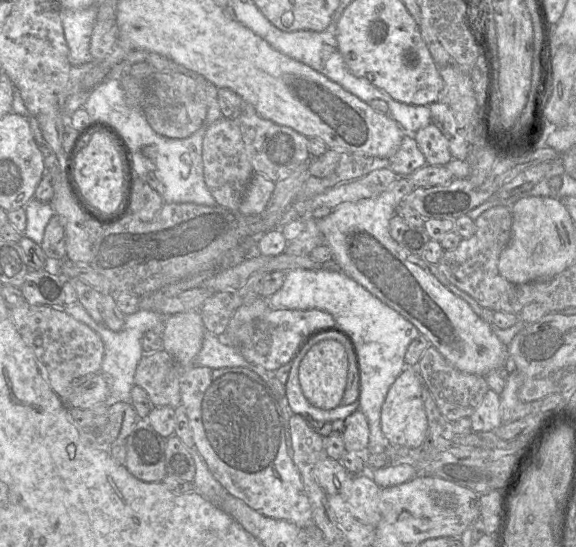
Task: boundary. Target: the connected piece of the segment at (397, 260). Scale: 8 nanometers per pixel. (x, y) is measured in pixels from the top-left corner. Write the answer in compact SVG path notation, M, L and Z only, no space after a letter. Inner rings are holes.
M398 177L377 197L342 203L321 219L293 220L283 226L281 232L290 242L305 230L318 229L333 253L329 267L348 275L411 322L458 370L485 376L509 363L507 346L499 340L495 328L479 317L466 301L444 287L430 272L423 257L400 246L389 233L390 219L397 213L400 202L414 189L408 177Z

